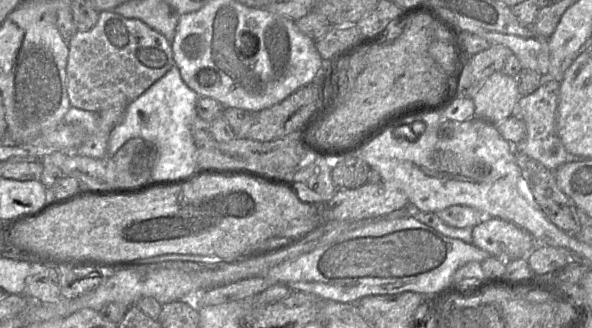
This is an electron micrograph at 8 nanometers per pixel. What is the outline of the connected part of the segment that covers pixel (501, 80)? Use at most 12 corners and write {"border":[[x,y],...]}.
{"border":[[496,71],[468,96],[496,125],[518,101],[516,77]]}

